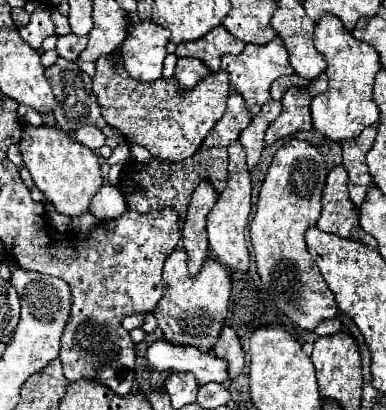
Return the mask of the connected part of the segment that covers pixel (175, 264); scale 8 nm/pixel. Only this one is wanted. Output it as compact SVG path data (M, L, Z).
M174 249L164 263L164 293L152 311L158 327L164 333L164 339L174 345L192 345L204 353L208 353L222 327L228 313L230 301L230 277L226 269L212 257L206 257L202 271L198 275L188 275L186 269L188 255L182 249Z

